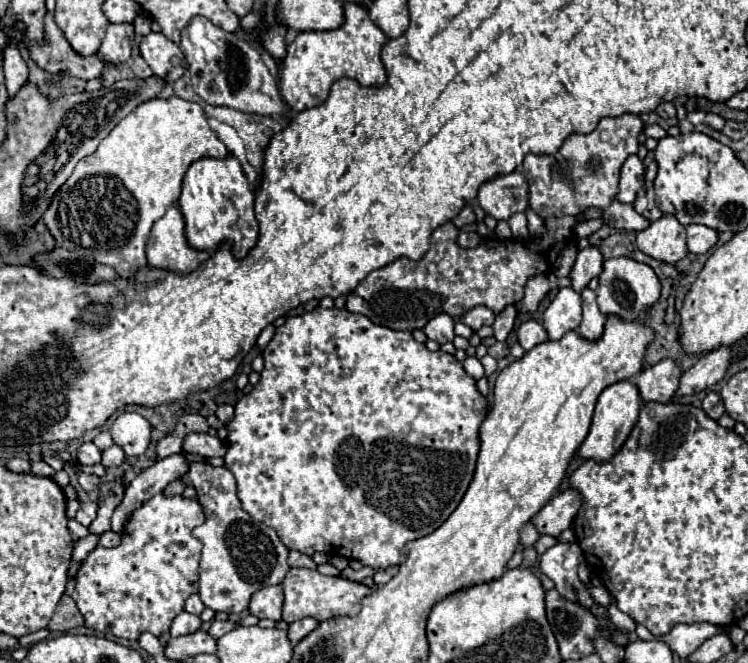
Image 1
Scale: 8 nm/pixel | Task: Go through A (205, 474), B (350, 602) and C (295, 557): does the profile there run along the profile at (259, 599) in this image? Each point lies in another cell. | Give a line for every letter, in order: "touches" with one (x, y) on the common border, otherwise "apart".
A: touches (259, 589)
B: touches (283, 601)
C: apart

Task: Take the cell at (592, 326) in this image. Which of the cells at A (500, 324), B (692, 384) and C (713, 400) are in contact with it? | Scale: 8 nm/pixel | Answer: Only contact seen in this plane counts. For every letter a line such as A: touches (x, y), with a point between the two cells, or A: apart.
A: apart
B: apart
C: apart

